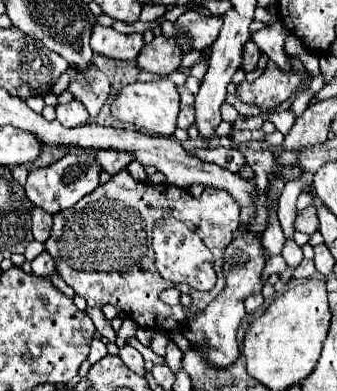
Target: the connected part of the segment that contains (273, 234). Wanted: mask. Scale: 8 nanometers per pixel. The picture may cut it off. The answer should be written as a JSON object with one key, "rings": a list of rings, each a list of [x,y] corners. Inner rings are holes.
{"rings":[[[271,207],[269,211],[269,223],[267,223],[267,229],[263,233],[263,247],[267,249],[269,255],[277,255],[281,253],[283,245],[285,245],[285,235],[281,231],[281,223],[279,223],[279,217],[277,217],[277,207]]]}

